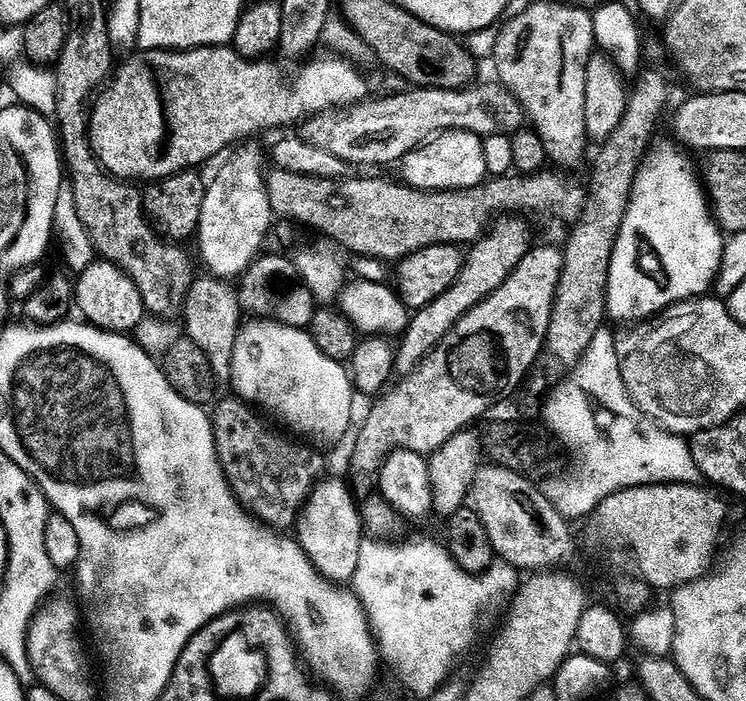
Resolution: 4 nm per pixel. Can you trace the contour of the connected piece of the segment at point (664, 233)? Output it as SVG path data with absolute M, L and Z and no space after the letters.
M672 144L653 147L636 169L632 197L628 200L626 218L614 246L608 271L607 315L616 320L644 320L655 312L663 313L686 300L700 298L713 287L724 257L726 236L714 219L706 188L696 181L692 164Z

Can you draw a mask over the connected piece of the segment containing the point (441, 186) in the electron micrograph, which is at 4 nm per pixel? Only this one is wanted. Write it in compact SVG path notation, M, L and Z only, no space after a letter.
M470 131L441 132L405 156L403 179L409 188L420 188L424 192L454 192L458 188L477 188L487 179L483 137Z

